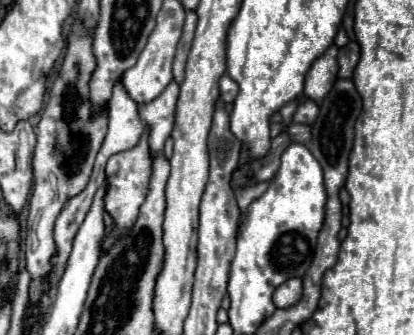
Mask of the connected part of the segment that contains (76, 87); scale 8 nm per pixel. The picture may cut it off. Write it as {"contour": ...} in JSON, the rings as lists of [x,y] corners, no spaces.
{"contour":[[[74,23],[68,37],[68,49],[64,55],[64,65],[58,79],[52,85],[48,105],[42,113],[42,119],[36,129],[36,149],[34,149],[34,189],[28,203],[28,235],[26,235],[26,269],[32,273],[30,283],[30,303],[36,303],[44,283],[42,275],[50,271],[50,257],[54,253],[52,227],[54,219],[62,211],[64,203],[78,195],[92,173],[94,157],[106,135],[106,111],[98,119],[90,119],[90,101],[88,101],[88,81],[96,67],[92,55],[92,35]]]}

